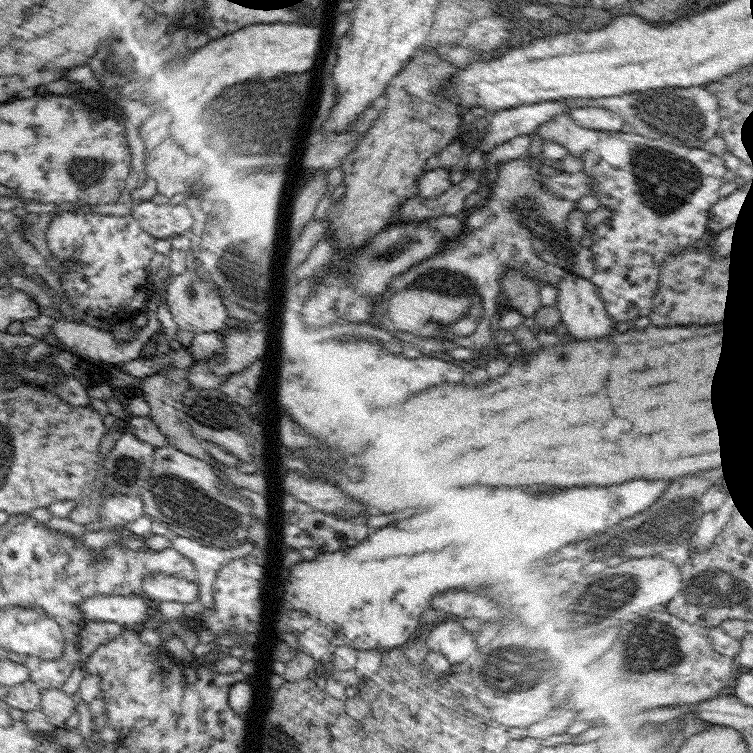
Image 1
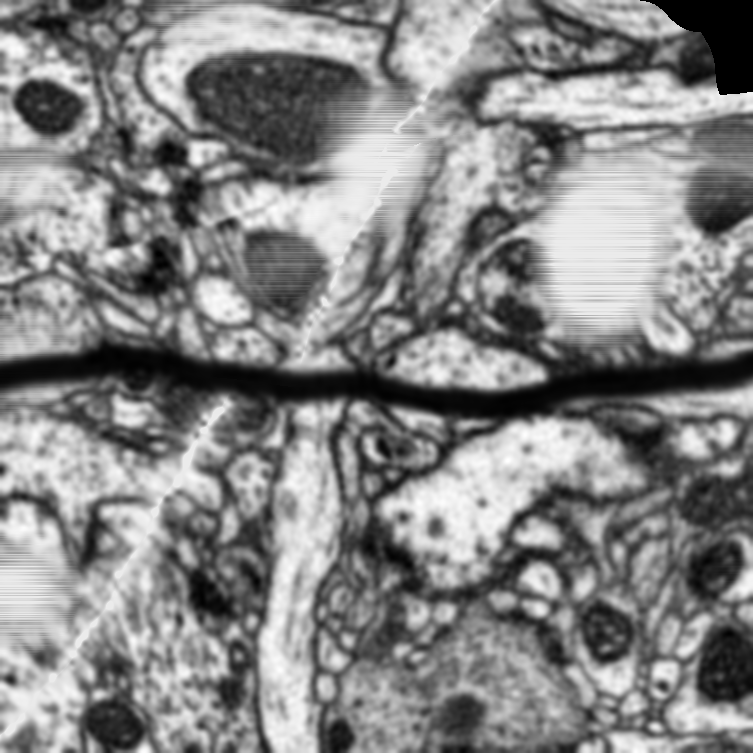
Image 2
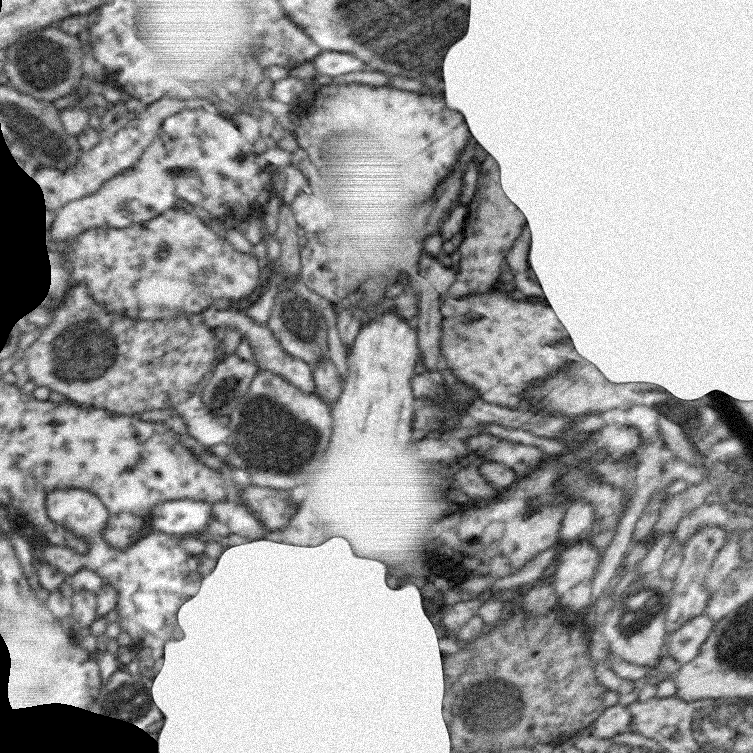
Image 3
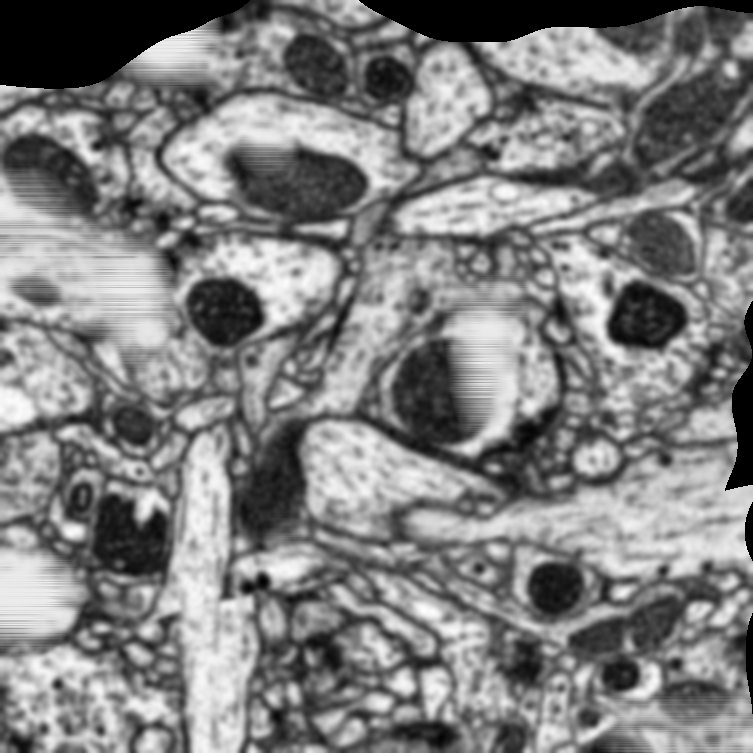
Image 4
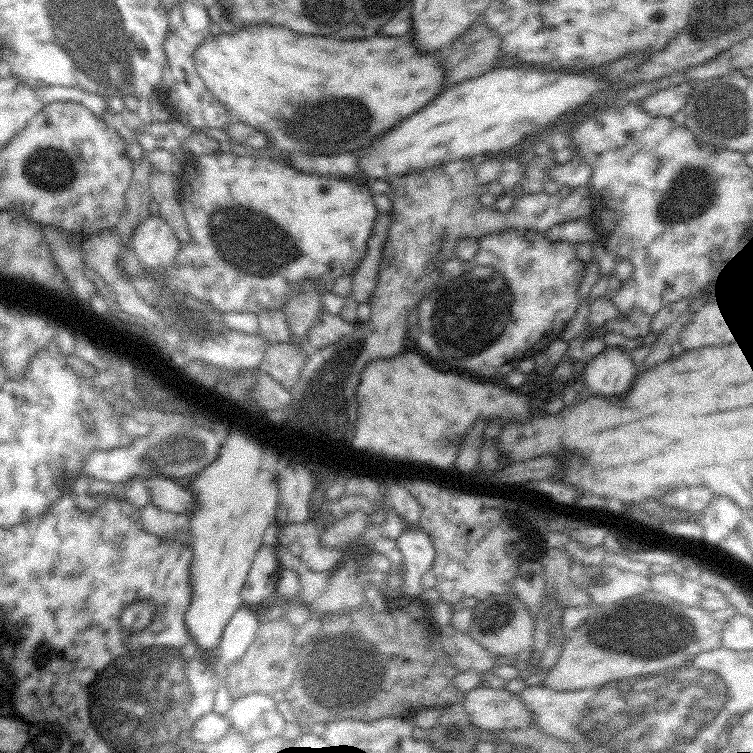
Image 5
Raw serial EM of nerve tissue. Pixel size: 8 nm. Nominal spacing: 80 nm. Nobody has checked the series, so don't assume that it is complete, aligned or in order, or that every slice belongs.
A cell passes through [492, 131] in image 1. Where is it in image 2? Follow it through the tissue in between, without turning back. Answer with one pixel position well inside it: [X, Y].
[596, 142]

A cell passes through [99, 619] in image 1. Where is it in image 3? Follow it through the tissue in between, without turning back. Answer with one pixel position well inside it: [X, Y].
[183, 517]

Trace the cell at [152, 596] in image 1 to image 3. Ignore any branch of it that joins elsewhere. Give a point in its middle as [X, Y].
[241, 521]

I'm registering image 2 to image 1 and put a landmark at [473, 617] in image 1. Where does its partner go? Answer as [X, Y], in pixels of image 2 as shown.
[569, 554]

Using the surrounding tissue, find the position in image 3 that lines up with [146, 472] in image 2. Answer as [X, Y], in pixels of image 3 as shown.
[197, 478]

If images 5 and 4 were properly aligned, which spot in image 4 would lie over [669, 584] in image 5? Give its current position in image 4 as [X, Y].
[642, 728]

